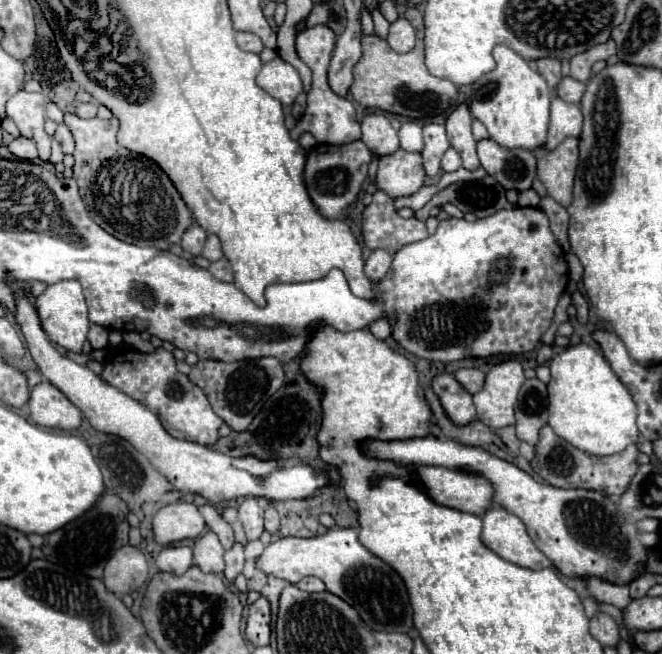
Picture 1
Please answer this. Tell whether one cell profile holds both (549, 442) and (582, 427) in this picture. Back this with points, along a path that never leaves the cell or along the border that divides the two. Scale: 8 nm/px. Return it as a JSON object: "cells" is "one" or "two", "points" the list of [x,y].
{"cells":"two","points":[[547,425],[550,425],[560,438],[592,456],[613,456],[618,454],[618,452],[623,452],[632,444],[638,445]]}

